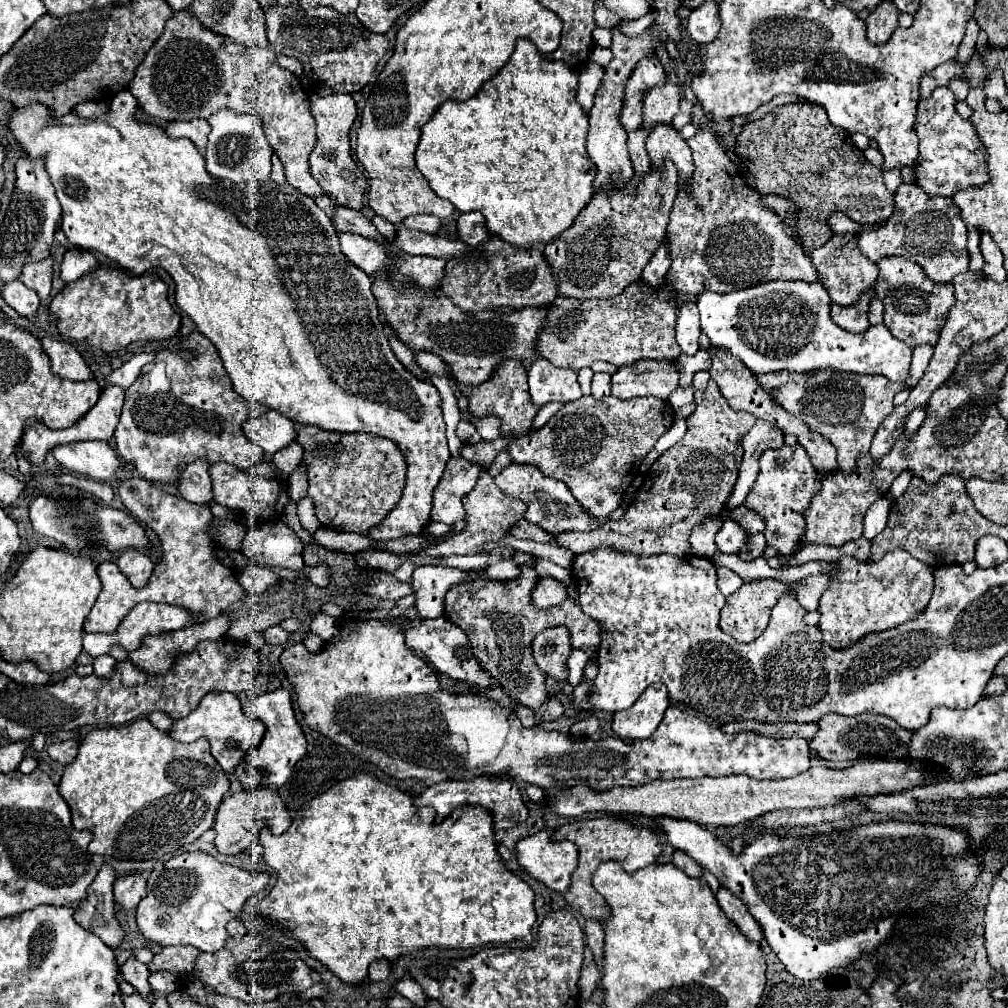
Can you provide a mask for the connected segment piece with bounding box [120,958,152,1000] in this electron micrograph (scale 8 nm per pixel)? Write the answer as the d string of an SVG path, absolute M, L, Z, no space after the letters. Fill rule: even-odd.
M128 958L128 960L120 966L120 974L122 974L122 978L124 978L126 982L130 982L144 998L152 1000L150 988L148 988L148 986L150 986L150 984L148 984L150 972L148 972L146 964L140 964L136 958Z

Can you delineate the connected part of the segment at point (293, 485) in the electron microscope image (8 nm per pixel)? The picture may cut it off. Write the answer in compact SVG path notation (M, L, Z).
M298 466L292 476L288 478L288 486L290 486L290 498L292 502L298 502L306 496L306 488L308 488L308 480L306 480L306 468Z

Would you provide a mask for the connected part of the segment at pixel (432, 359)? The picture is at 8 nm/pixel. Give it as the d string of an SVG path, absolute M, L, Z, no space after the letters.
M414 352L414 358L416 358L416 362L418 362L418 366L426 372L426 374L446 374L448 378L450 378L450 384L456 384L456 380L448 374L448 368L446 368L446 364L436 356L436 354L432 354L432 352Z

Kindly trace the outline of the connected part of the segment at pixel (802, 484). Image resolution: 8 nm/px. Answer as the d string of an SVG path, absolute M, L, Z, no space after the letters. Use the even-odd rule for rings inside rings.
M782 446L778 450L766 450L760 458L760 474L752 484L744 506L766 518L766 544L780 550L782 556L790 556L798 546L804 532L804 510L808 508L812 496L820 490L820 474L810 462L804 448Z

